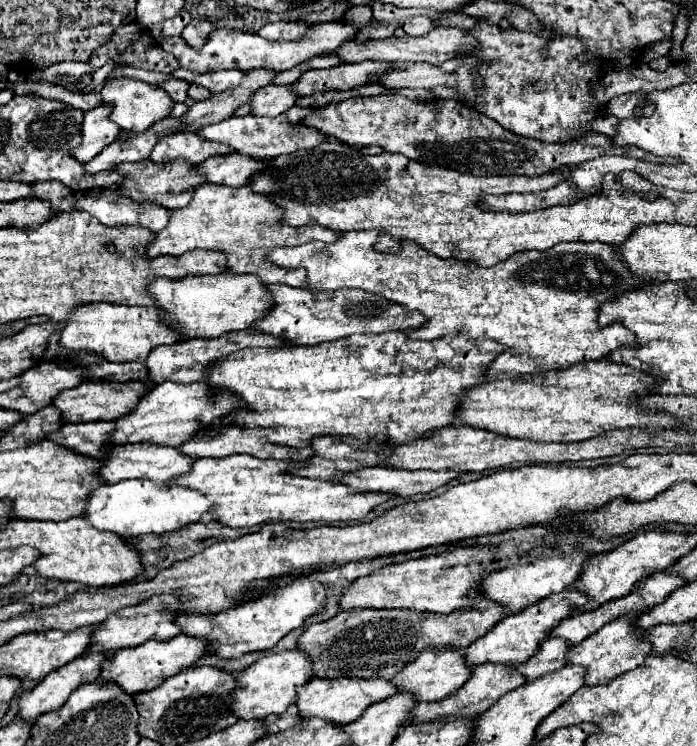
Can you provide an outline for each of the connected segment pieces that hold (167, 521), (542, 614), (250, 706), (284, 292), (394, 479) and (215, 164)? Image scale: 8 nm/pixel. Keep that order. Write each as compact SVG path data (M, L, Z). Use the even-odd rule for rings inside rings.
M123 480L97 488L85 506L83 518L99 530L109 530L125 538L141 534L165 534L183 530L189 524L199 522L209 512L209 498L189 488L177 488L169 484L155 484L151 480Z
M563 590L559 594L551 594L519 614L509 614L503 620L499 620L485 636L475 640L467 650L465 650L465 662L473 668L477 664L521 664L527 662L539 648L539 644L549 636L549 632L565 618L569 618L579 606L587 604L587 596L577 592L577 590Z
M303 650L267 654L237 674L237 688L231 704L233 714L241 720L261 720L269 714L283 714L297 700L297 688L311 678L311 662Z
M273 284L269 286L269 290L275 300L275 306L263 320L259 320L253 326L253 330L281 336L291 344L315 346L351 334L381 334L389 330L393 332L393 330L421 328L421 324L425 324L425 316L421 316L421 312L405 312L405 308L397 304L389 304L389 300L381 300L381 296L373 296L373 292L361 292L355 288L307 292L305 288Z
M363 468L351 474L341 476L341 482L345 486L357 488L357 490L381 490L395 496L413 496L413 494L429 494L447 482L455 480L461 472L457 470L403 470L403 468Z
M225 154L213 156L199 164L199 172L207 174L207 182L239 188L249 184L249 176L253 176L253 172L265 172L265 164L267 160L253 160L251 156L241 154Z

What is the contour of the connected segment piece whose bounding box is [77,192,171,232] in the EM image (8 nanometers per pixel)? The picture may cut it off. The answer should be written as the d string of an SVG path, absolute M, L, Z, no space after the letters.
M101 192L97 196L79 198L79 210L89 212L105 226L145 226L151 232L159 232L167 226L171 210L157 204L137 204L135 200L125 200L117 192Z

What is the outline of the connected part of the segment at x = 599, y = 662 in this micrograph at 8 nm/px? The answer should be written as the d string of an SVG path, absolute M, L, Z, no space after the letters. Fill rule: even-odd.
M617 618L609 624L605 624L603 628L599 628L599 632L591 634L579 646L575 646L573 652L569 652L569 664L567 666L571 666L571 664L583 666L587 670L585 672L585 684L587 686L595 686L601 680L613 680L617 676L621 676L623 672L629 672L629 670L641 666L643 660L649 656L651 644L647 640L643 640L641 636L643 636L643 632L635 630L631 626L631 620Z

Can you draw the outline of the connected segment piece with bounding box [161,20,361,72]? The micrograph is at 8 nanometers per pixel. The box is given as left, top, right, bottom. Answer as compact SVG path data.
M339 20L339 22L321 22L321 24L309 26L309 32L301 40L291 40L291 42L271 40L269 42L257 34L251 34L251 32L217 28L209 36L209 40L203 44L203 48L199 48L199 50L187 46L181 38L177 38L177 44L175 44L175 38L165 38L161 42L161 48L165 52L171 52L179 60L181 68L187 68L193 72L215 72L215 70L229 70L229 68L235 68L241 72L249 72L255 68L271 68L271 70L283 72L283 70L289 70L289 68L293 68L313 56L325 56L325 54L337 52L345 42L353 40L359 32L361 32L359 28Z

